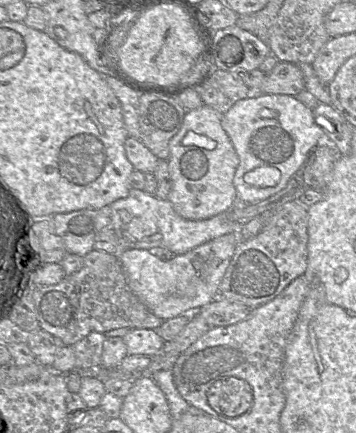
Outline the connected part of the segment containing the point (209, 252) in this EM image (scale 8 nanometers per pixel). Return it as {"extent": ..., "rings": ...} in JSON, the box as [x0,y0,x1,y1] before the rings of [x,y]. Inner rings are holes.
{"extent":[119,233,240,320],"rings":[[[229,233],[184,254],[162,261],[149,250],[129,249],[119,254],[119,261],[131,292],[154,315],[168,320],[182,314],[197,312],[218,297],[221,280],[240,241],[240,233]]]}

